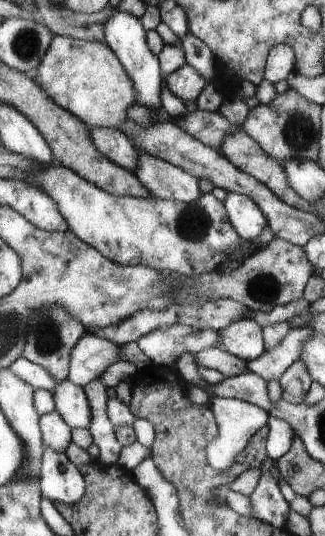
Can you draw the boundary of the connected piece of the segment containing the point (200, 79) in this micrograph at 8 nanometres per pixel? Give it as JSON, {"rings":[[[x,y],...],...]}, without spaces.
{"rings":[[[188,63],[165,75],[165,80],[168,90],[185,102],[197,100],[198,95],[208,83],[206,78],[198,70],[194,70],[194,67]]]}

